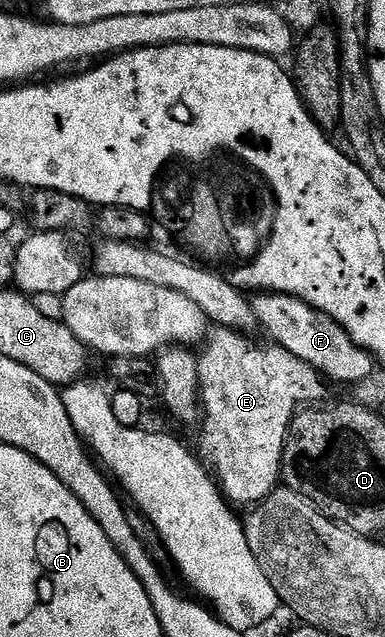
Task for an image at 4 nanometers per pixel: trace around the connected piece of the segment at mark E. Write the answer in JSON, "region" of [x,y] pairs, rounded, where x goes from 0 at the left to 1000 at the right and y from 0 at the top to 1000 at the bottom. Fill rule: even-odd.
{"region":[[[561,516],[538,527],[530,553],[517,553],[512,562],[530,664],[514,714],[556,747],[571,776],[595,791],[631,799],[683,791],[717,769],[732,752],[748,672],[771,645],[839,628],[831,625],[847,606],[842,590],[795,567],[686,538],[662,538],[618,520]]]}

